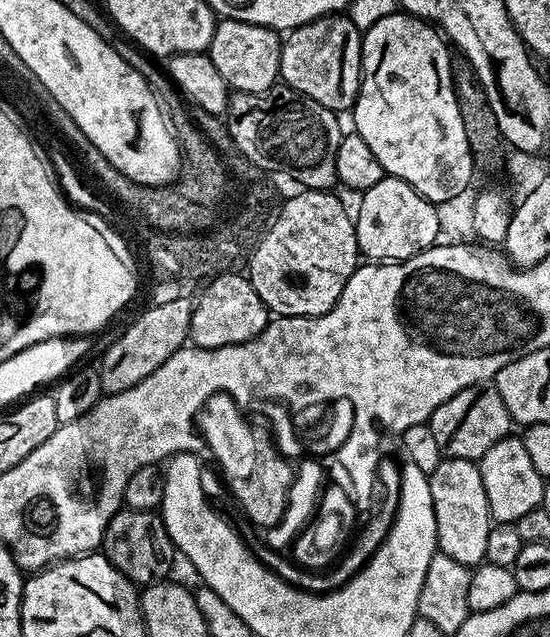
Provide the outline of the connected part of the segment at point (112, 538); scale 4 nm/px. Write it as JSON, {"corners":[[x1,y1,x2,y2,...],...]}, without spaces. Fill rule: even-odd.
{"corners":[[130,509,120,510,111,518,103,535,101,551,121,574,136,585,154,585,166,580,170,576,167,574,171,571,171,558,177,555,167,527,158,514]]}

